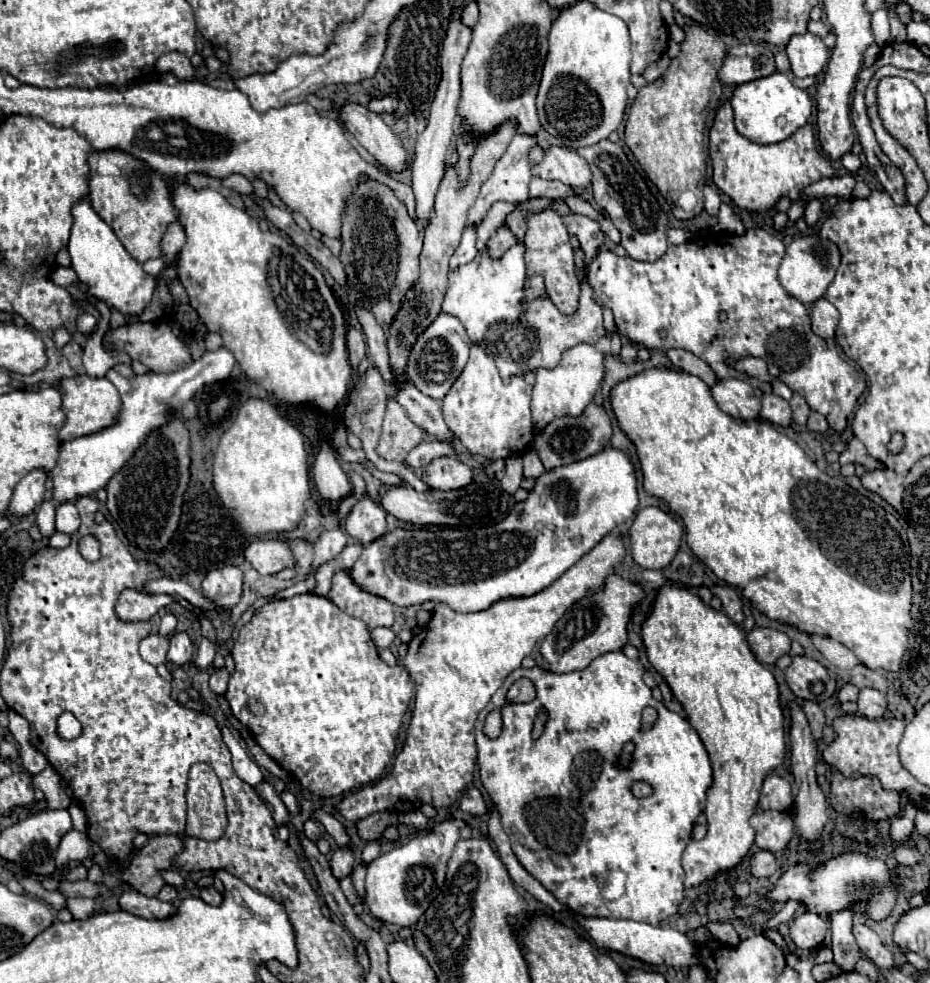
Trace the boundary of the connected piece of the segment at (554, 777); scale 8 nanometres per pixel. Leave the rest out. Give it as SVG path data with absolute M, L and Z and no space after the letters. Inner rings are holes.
M621 650L617 652L607 652L607 654L601 654L599 658L595 658L585 670L579 670L579 672L569 672L569 674L553 674L549 670L541 670L541 668L521 668L521 670L515 670L511 672L503 686L495 692L495 696L491 698L491 702L479 712L479 718L475 722L475 734L477 734L477 762L479 762L479 774L481 774L481 782L485 786L485 790L489 792L491 800L495 802L499 814L501 814L501 822L503 822L503 830L507 832L507 836L511 838L511 844L513 844L513 852L517 856L517 860L523 864L523 868L533 876L537 878L563 906L567 906L569 910L573 910L575 914L581 914L581 916L605 916L605 918L629 918L629 920L635 920L635 922L647 922L647 924L659 924L663 922L665 918L673 916L677 910L679 910L679 904L683 900L683 880L685 880L685 872L681 868L681 854L687 846L687 840L691 840L691 830L693 830L693 824L697 820L697 816L705 810L705 802L707 802L707 790L713 786L713 770L711 770L711 762L709 762L709 756L707 756L707 750L699 738L699 734L693 730L693 726L681 718L679 714L675 712L669 712L663 702L655 700L651 696L651 690L645 686L643 682L643 666L637 662L637 660L631 660L627 658ZM519 678L531 678L537 686L537 698L533 702L527 702L527 704L505 704L505 694L509 690L509 686L519 680ZM647 706L653 706L657 708L659 712L659 718L655 722L655 728L651 730L641 730L641 712L643 708ZM493 708L501 708L501 716L503 716L503 730L501 730L501 736L497 740L489 740L485 734L483 734L483 722L485 722L485 716L493 710ZM539 710L547 710L549 718L545 722L545 730L543 734L539 736L539 740L533 740L531 738L531 730L533 730L533 722L539 714ZM625 742L633 742L637 746L637 754L633 756L631 760L631 766L627 770L621 770L615 766L617 762L617 756L623 748ZM637 780L645 780L649 782L653 788L655 788L655 794L651 794L649 798L635 798L633 792L631 792L631 784L637 782Z

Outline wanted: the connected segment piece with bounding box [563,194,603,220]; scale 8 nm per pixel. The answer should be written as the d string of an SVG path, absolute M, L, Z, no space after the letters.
M571 194L571 196L563 198L563 202L569 206L569 210L571 210L573 214L583 214L583 216L589 216L589 218L593 218L593 220L597 220L597 218L603 216L603 212L595 210L595 208L593 208L589 202L585 202L581 196Z

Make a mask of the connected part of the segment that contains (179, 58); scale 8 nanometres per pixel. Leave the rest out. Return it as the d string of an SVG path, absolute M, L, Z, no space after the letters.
M165 52L163 56L159 56L157 60L157 72L159 74L173 74L179 80L197 80L195 76L195 68L191 66L189 58L179 54L179 52Z

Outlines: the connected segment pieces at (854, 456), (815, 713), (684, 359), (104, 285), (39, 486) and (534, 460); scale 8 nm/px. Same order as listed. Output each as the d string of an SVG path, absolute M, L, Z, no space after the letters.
M853 438L839 456L840 465L843 466L848 463L861 464L867 471L884 469L885 466L882 462L868 453L864 453L864 448L865 446L857 438Z
M805 702L803 704L803 712L805 712L805 716L807 716L809 724L811 724L811 732L813 732L815 740L819 740L821 738L821 730L825 726L825 714L823 714L823 710L819 708L817 702Z
M667 350L665 354L667 354L667 358L671 360L671 364L675 368L679 368L679 370L691 374L691 376L701 378L709 386L713 386L717 382L715 374L709 370L709 366L701 358L693 356L691 352L687 352L687 350Z
M87 200L73 208L73 230L67 248L71 254L71 268L77 272L79 282L87 286L87 294L95 300L101 300L111 310L129 316L139 316L149 306L157 286L155 278L143 272L141 264L129 256L113 230L95 214Z
M33 470L29 472L17 486L9 504L7 514L9 516L17 516L23 518L27 514L31 514L41 502L43 502L43 492L45 492L45 480L47 474L41 470Z
M533 450L533 452L527 452L527 454L525 454L523 476L525 476L525 478L539 478L543 472L545 472L545 468L543 468L543 462L541 462L539 454L535 454L535 450Z

